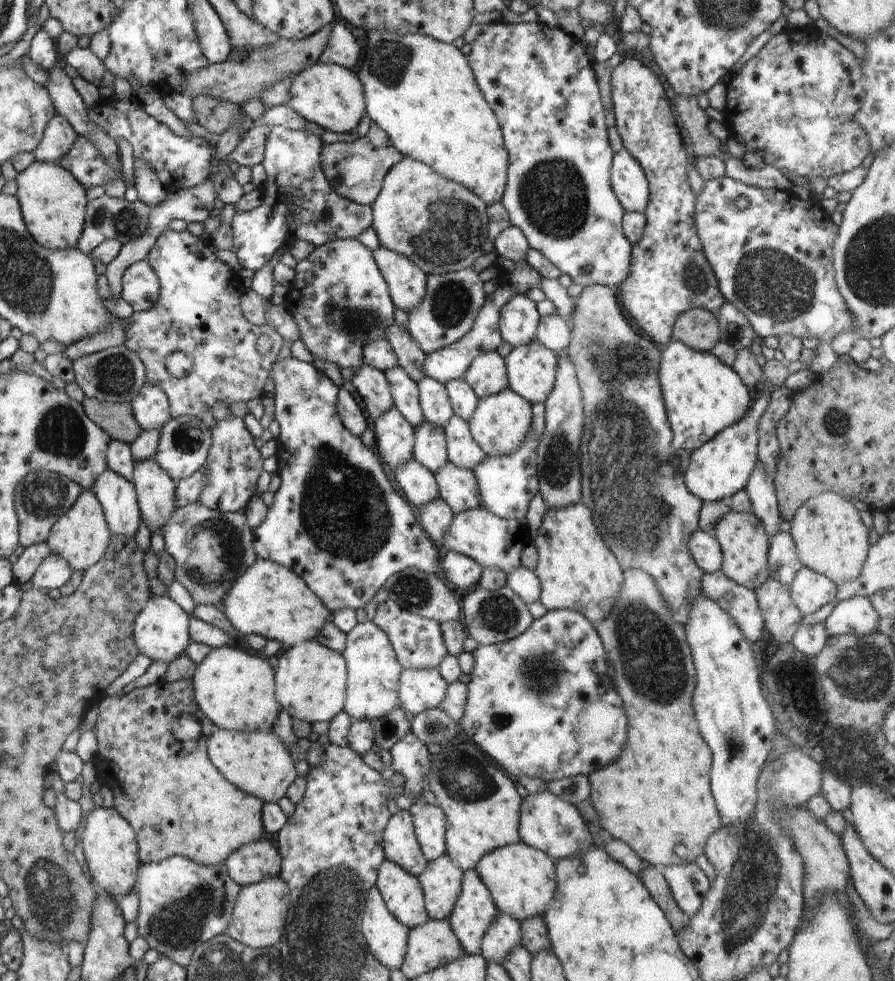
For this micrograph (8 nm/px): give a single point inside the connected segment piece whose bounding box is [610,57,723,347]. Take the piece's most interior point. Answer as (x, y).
(669, 274)

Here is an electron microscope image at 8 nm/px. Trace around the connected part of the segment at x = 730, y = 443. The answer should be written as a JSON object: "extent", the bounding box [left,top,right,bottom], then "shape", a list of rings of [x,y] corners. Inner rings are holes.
{"extent":[684,384,770,502],"shape":[[[763,384],[760,397],[752,403],[742,420],[725,428],[712,440],[691,452],[688,468],[686,468],[684,474],[684,482],[686,488],[696,498],[700,498],[702,502],[729,501],[731,496],[744,489],[748,484],[748,479],[752,476],[752,472],[754,472],[756,463],[759,460],[757,458],[758,420],[764,414],[770,397],[770,389],[766,384]]]}

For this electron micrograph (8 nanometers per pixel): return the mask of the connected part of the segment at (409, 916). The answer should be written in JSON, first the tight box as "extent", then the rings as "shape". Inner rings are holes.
{"extent":[375,859,429,929],"shape":[[[384,859],[378,867],[375,885],[386,908],[398,922],[409,929],[428,922],[429,916],[418,877],[412,876],[391,860]]]}

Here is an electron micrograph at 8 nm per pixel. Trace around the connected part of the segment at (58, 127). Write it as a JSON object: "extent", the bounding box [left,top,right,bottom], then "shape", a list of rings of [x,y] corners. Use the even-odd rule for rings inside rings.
{"extent":[33,114,76,163],"shape":[[[54,114],[44,129],[40,144],[33,150],[36,161],[57,163],[66,152],[70,152],[76,137],[76,131],[70,122],[61,114]]]}

